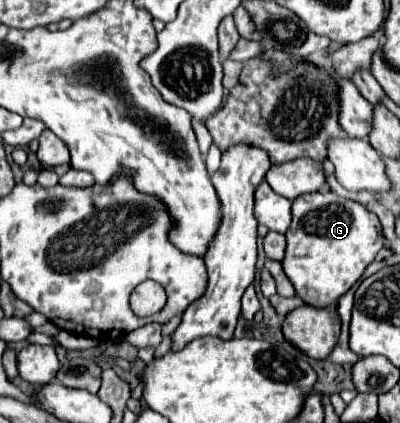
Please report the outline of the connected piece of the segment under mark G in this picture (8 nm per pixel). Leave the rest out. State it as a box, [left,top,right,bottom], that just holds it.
[282,192,384,308]

